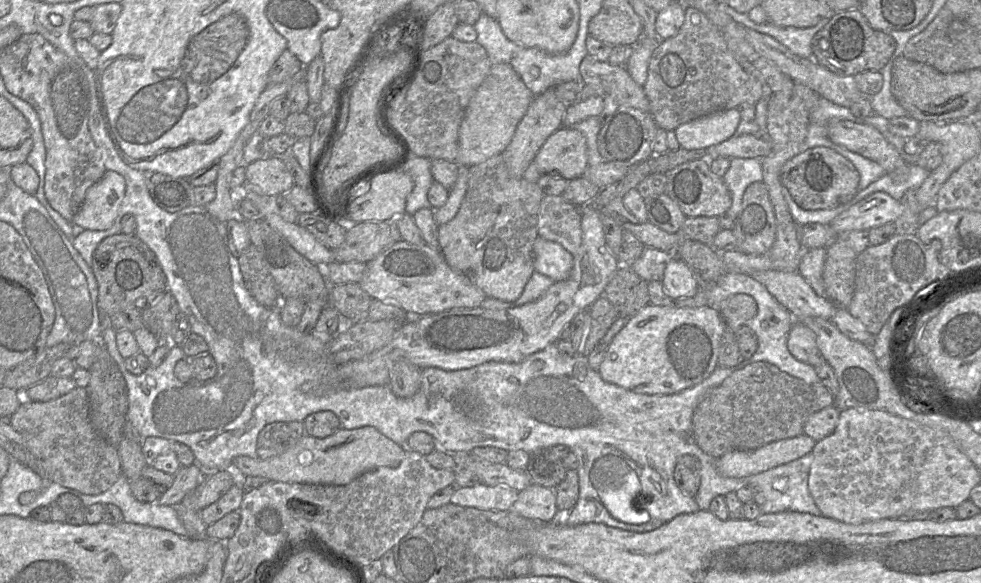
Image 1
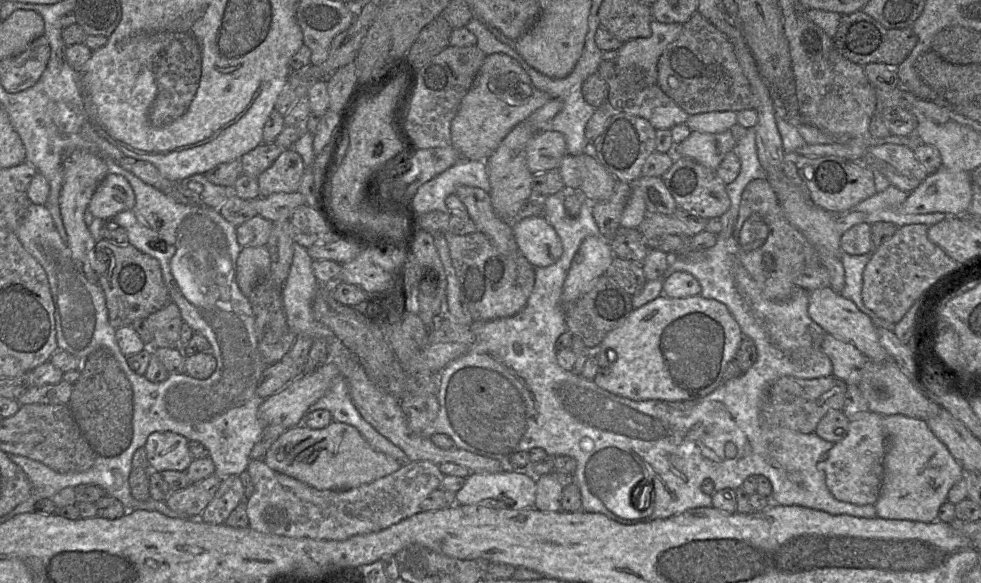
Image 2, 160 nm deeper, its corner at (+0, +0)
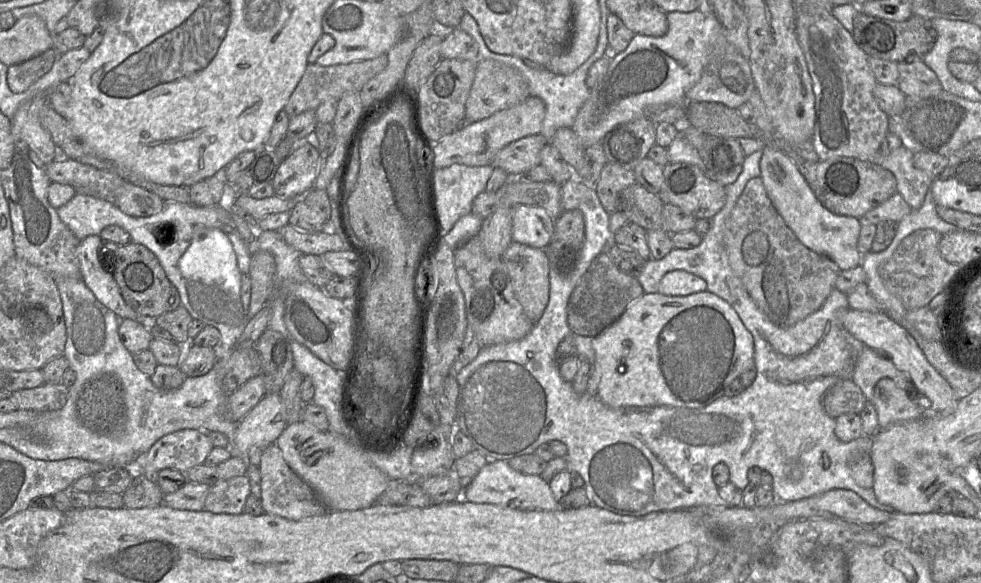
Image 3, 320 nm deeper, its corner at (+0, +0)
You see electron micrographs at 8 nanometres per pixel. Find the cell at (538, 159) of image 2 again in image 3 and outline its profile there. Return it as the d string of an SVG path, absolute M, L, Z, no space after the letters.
M540 133L524 137L502 148L492 165L503 169L511 178L521 177L540 164L540 152L547 143Z

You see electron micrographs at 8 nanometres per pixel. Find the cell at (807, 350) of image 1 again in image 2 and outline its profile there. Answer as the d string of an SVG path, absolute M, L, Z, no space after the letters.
M826 334L821 343L822 352L830 359L832 376L847 385L858 385L861 369L869 361L854 345L843 342L831 334Z

